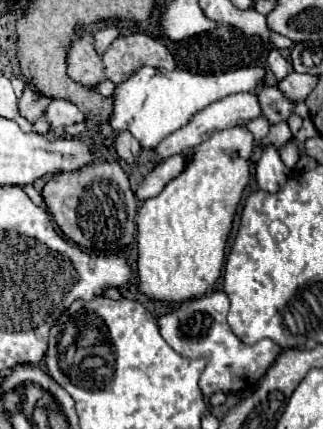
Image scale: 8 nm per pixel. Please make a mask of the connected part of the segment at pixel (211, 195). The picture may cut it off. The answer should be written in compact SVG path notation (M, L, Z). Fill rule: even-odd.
M245 127L223 129L211 135L205 143L191 149L191 159L187 161L185 171L175 177L165 189L147 201L143 201L137 213L137 277L139 277L139 291L151 301L163 303L183 303L195 297L209 293L215 281L221 275L223 259L225 259L225 245L231 233L233 215L241 193L249 181L249 157L253 151L253 135ZM237 151L239 159L231 159L229 155Z

